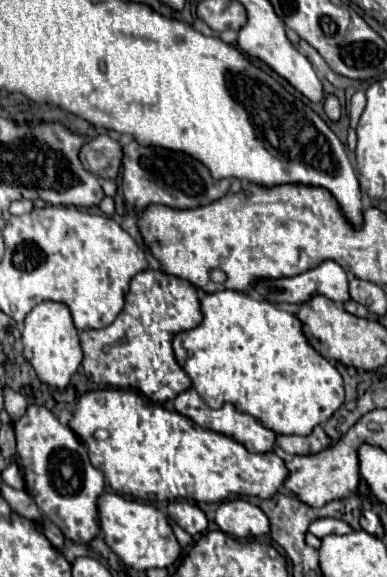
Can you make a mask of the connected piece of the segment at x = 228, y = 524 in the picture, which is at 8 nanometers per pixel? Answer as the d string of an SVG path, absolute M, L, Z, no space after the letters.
M245 500L221 502L215 522L225 534L235 538L257 538L269 534L269 518L265 512Z

